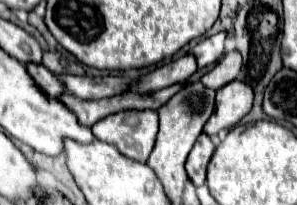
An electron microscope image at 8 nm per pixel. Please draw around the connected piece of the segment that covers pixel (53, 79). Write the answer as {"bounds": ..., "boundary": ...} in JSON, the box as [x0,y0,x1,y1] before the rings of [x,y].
{"bounds":[27,64,67,98],"boundary":[[[39,64],[39,66],[27,66],[27,70],[29,70],[29,74],[33,76],[33,80],[37,82],[37,86],[39,86],[47,96],[51,96],[51,98],[61,98],[61,96],[67,92],[65,86],[63,86],[63,82],[59,80],[59,76],[51,74],[43,64]]]}

